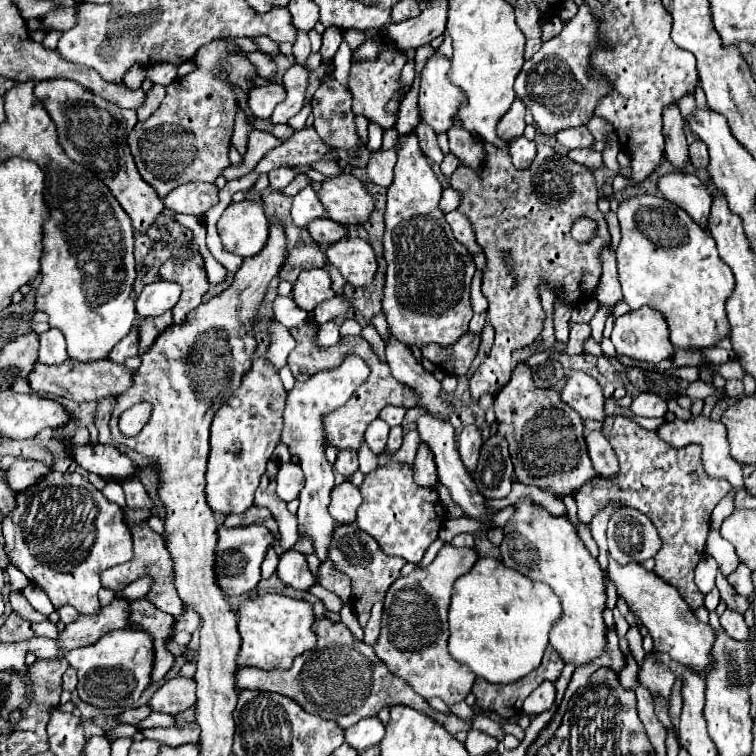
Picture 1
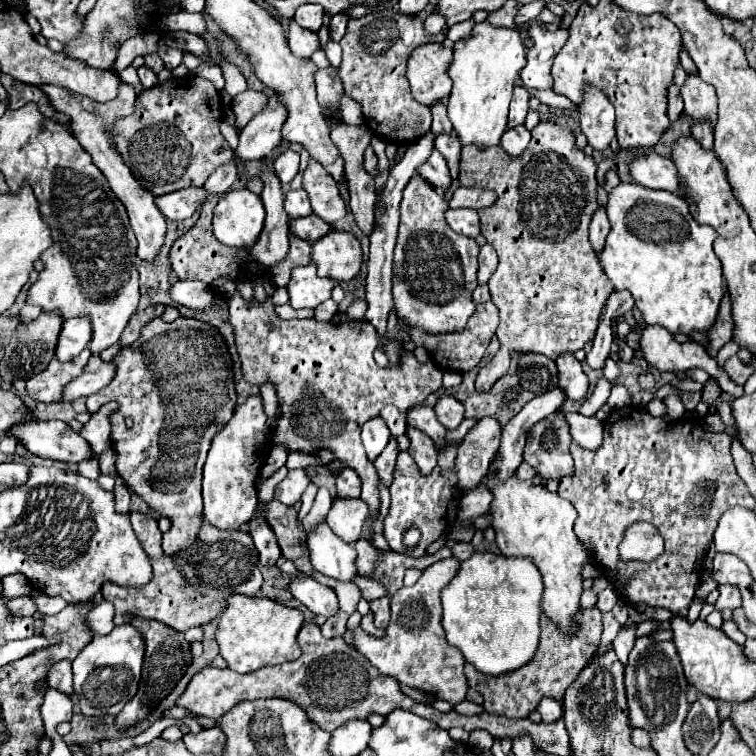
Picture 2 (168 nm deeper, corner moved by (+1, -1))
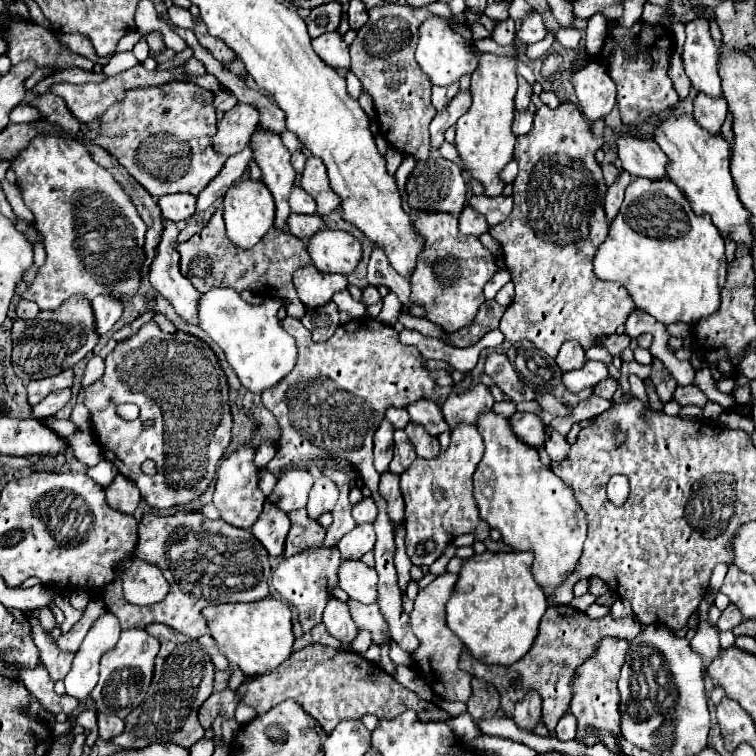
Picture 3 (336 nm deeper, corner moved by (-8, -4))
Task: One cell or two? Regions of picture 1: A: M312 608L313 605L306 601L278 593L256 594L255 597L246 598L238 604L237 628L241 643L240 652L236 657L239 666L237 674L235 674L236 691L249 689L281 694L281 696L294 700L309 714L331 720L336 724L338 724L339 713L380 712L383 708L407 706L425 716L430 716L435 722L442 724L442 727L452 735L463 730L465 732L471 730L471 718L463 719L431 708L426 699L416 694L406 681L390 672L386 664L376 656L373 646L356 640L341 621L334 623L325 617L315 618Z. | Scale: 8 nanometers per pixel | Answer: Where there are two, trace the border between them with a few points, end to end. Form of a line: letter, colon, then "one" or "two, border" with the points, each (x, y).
A: two, border (316, 618), (312, 624), (316, 639), (314, 645), (299, 655), (288, 669), (239, 667)

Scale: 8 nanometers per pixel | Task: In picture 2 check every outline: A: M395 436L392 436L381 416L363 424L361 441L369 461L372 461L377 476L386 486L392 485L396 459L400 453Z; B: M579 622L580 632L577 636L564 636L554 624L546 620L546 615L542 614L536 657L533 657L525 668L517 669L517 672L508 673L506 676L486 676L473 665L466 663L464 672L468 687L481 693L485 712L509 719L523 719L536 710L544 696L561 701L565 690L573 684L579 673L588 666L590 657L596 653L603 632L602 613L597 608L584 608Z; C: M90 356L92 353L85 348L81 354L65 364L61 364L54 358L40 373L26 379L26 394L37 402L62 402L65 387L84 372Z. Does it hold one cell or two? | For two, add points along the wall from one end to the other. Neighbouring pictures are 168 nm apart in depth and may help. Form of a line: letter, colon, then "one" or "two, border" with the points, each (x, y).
A: two, border (392, 436), (384, 449), (372, 462)
B: one
C: one

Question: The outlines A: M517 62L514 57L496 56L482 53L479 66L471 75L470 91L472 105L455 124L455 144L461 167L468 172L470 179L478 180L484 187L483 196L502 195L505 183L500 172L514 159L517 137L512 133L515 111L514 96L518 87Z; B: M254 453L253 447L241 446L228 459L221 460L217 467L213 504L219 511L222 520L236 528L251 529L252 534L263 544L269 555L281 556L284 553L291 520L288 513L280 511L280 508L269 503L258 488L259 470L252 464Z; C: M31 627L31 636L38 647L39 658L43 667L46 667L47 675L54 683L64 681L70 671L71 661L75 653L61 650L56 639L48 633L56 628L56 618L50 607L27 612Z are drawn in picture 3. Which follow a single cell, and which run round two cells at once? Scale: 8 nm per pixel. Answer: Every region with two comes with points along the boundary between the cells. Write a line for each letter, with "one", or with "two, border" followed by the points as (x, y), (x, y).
A: one
B: two, border (266, 500), (261, 514), (251, 529)
C: two, border (30, 614), (35, 615), (40, 624), (48, 631)

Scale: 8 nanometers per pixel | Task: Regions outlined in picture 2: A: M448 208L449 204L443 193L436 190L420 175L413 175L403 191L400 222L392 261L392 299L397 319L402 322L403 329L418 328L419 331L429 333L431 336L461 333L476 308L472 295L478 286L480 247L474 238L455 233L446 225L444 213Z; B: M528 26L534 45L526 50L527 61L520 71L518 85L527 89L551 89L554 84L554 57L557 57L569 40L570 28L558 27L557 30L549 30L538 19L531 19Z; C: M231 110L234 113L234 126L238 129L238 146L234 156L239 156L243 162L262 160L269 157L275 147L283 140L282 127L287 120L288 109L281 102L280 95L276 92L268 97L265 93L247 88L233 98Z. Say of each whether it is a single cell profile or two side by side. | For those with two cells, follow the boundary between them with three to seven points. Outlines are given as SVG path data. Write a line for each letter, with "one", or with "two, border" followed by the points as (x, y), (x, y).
A: one
B: one
C: two, border (269, 97), (266, 106), (238, 129)

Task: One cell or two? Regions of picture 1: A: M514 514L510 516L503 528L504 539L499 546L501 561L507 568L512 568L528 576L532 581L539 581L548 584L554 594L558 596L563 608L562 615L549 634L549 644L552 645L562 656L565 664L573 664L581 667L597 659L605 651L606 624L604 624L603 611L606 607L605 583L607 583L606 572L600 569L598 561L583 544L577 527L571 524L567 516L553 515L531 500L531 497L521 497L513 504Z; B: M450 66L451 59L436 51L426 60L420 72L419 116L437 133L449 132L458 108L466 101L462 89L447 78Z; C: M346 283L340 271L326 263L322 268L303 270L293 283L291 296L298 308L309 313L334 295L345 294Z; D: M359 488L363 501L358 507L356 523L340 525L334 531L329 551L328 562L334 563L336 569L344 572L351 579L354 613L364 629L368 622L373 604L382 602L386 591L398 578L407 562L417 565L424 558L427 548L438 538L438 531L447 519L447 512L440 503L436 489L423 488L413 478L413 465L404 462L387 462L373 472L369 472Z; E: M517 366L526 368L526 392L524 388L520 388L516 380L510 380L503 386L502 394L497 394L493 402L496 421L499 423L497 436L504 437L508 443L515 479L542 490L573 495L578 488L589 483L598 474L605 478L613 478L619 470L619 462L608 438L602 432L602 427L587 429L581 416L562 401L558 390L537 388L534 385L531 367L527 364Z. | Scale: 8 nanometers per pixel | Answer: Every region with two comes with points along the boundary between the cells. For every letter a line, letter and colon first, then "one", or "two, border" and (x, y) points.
A: one
B: one
C: two, border (323, 266), (329, 274), (331, 288), (336, 293)
D: two, border (356, 523), (386, 553), (402, 557), (407, 561)
E: two, border (586, 428), (582, 432), (585, 446), (593, 469), (598, 473)

